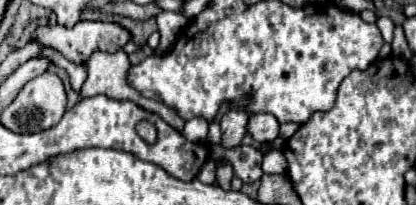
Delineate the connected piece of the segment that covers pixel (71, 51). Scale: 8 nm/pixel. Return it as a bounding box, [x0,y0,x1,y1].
[36,20,132,62]

